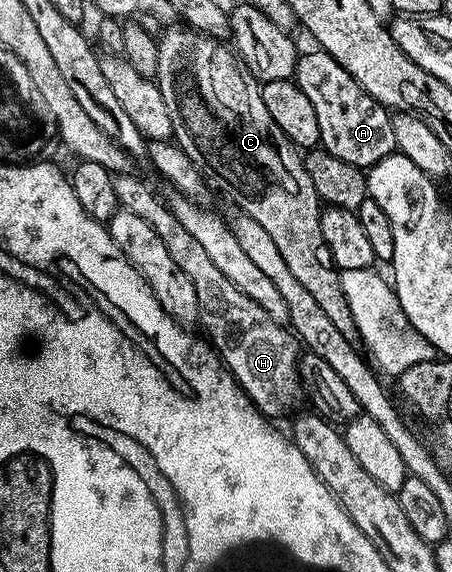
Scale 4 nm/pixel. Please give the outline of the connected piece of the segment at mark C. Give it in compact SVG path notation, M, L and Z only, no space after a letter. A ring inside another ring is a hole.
M184 24L166 30L169 31L160 35L157 44L159 68L155 81L167 102L176 145L187 152L189 159L210 183L213 181L221 186L232 205L238 206L244 214L251 216L251 220L255 220L255 224L260 224L267 231L267 236L275 240L295 280L299 280L299 284L303 284L303 288L315 296L319 308L323 308L323 313L335 324L335 328L339 328L339 332L343 332L345 338L356 339L355 319L340 287L341 271L333 265L333 257L323 240L323 203L317 197L315 184L311 184L311 176L307 176L302 151L287 140L287 136L283 136L283 128L271 120L271 112L267 112L267 104L263 104L262 83L249 73L244 62L222 39L210 38L208 34L200 34Z

